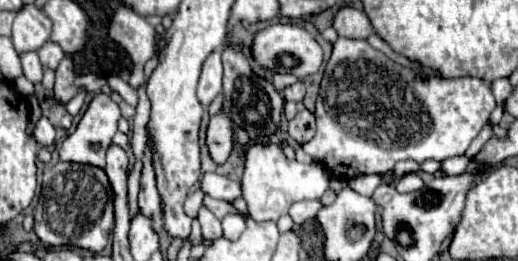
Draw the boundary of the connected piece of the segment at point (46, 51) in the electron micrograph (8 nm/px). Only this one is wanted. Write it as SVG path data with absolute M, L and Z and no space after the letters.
M47 41L47 45L43 45L39 51L37 51L39 59L41 59L41 65L43 69L55 69L59 65L59 61L65 57L63 49L59 49L59 45Z

